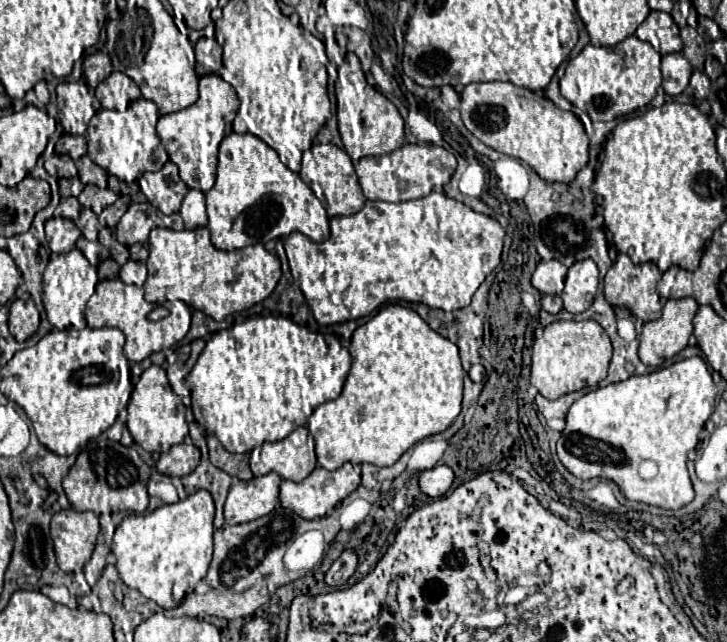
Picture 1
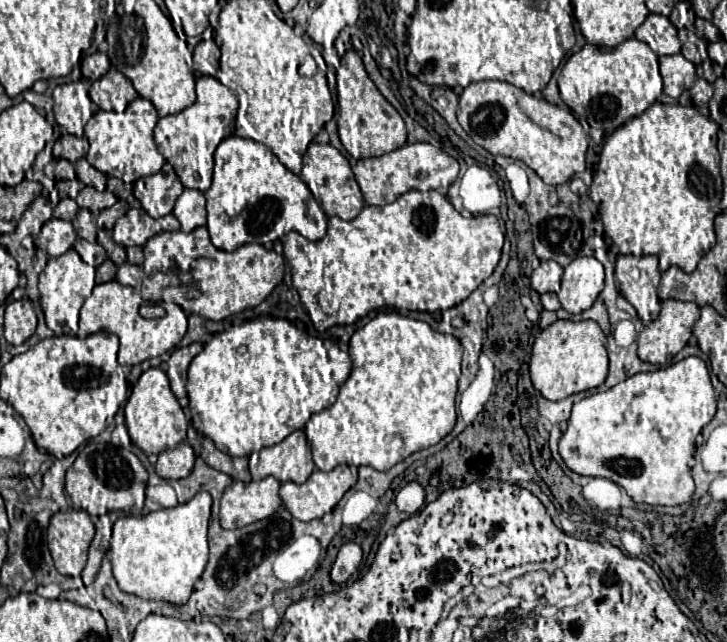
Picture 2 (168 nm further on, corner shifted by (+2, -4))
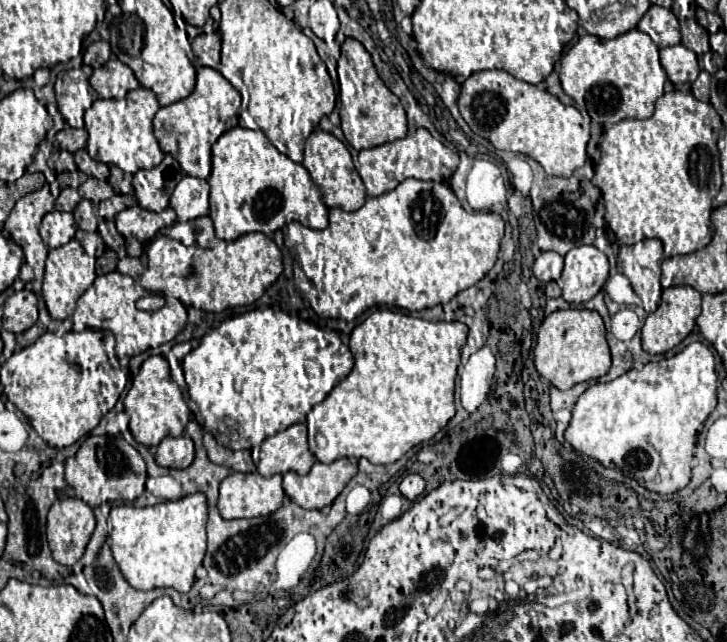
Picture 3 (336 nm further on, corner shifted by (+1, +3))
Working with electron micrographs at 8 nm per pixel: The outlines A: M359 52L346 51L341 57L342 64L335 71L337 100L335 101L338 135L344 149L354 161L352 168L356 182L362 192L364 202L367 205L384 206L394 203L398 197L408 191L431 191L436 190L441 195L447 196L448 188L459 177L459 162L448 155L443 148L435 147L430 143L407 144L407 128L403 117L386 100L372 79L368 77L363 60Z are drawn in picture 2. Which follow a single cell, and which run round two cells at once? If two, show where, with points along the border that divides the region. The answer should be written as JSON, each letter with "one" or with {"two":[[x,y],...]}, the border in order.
{"A":{"two":[[407,144],[403,144],[379,156],[369,156],[354,161]]}}

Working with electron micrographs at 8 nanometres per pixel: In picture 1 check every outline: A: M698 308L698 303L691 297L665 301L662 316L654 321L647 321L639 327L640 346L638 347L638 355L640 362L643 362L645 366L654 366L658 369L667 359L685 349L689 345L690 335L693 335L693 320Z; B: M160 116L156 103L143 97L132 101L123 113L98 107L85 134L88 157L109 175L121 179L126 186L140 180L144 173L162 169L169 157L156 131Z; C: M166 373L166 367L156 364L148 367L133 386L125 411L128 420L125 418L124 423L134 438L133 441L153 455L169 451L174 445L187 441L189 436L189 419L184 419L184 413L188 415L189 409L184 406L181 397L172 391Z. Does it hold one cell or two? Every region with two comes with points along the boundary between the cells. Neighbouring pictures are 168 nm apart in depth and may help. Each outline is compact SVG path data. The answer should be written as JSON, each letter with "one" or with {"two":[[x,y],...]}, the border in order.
{"A":"one","B":"one","C":"one"}

